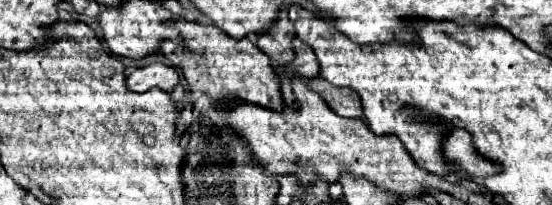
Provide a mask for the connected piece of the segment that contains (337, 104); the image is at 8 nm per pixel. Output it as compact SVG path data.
M309 78L307 86L313 92L317 92L337 114L351 116L351 118L363 118L361 100L351 88L337 88L323 78Z

